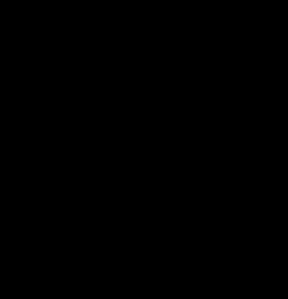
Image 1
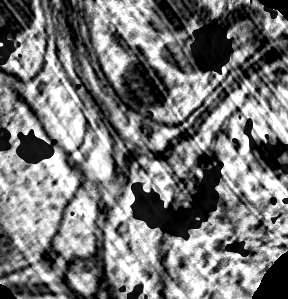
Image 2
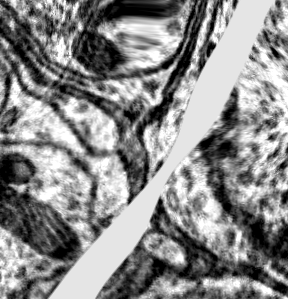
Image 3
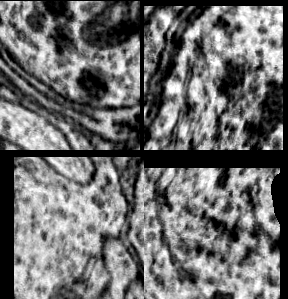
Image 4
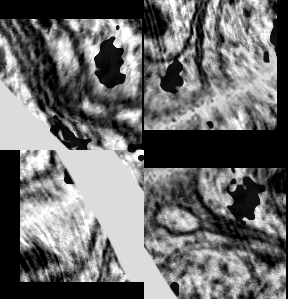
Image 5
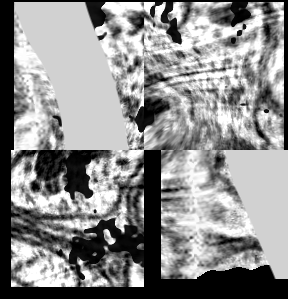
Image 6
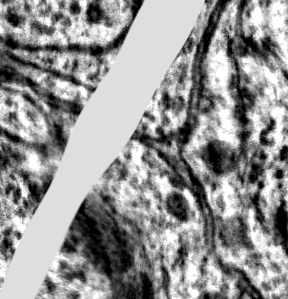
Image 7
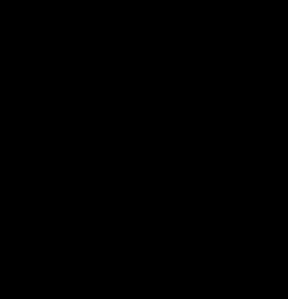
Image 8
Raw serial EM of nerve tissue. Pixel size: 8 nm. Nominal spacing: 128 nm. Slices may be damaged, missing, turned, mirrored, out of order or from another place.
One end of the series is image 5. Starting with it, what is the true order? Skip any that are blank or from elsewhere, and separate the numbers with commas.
5, 3, 2, 4, 6, 7

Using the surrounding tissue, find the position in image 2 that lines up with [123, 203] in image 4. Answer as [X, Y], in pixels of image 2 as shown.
[111, 195]

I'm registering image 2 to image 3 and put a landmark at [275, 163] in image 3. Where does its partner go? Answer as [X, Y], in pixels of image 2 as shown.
[204, 243]

